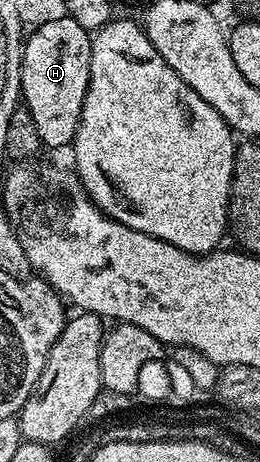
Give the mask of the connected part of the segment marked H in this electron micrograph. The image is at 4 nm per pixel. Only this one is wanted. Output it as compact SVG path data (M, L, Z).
M72 17L35 26L27 34L20 60L20 96L23 108L34 115L41 146L60 149L71 146L82 115L82 103L90 83L92 37Z

